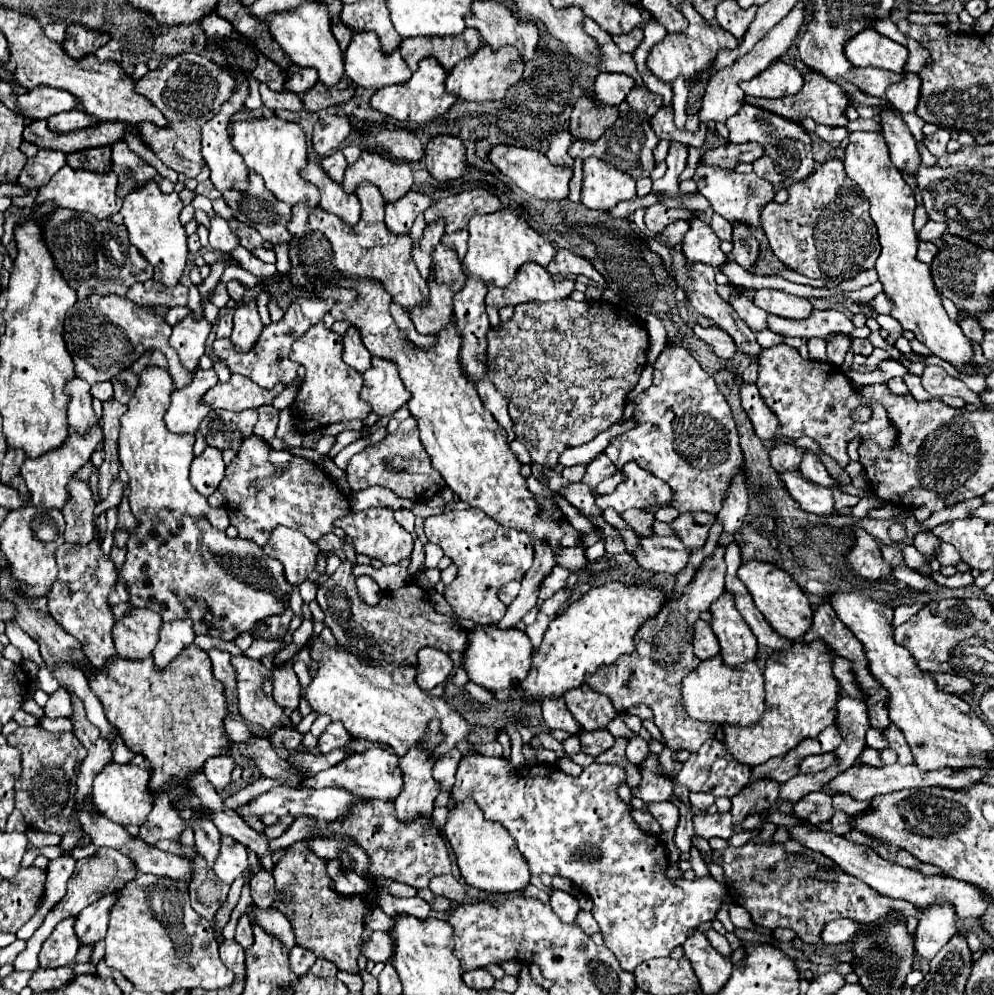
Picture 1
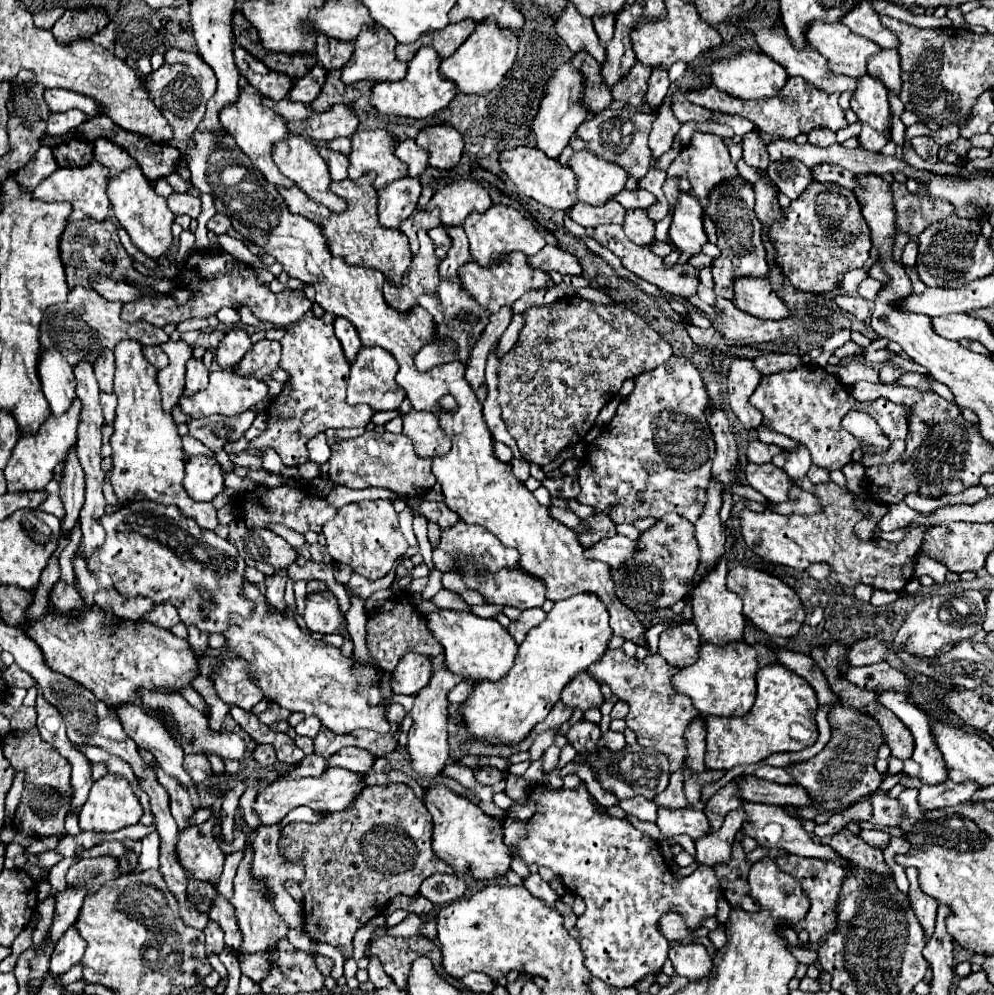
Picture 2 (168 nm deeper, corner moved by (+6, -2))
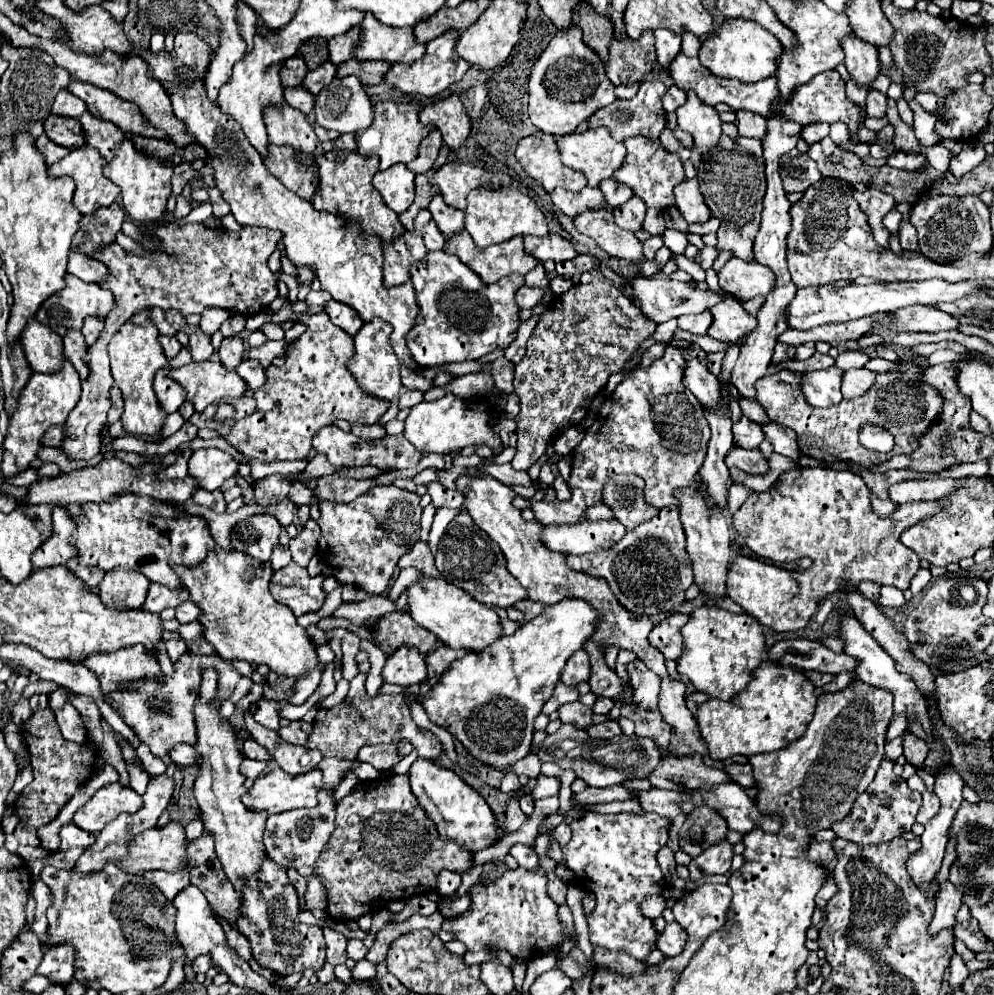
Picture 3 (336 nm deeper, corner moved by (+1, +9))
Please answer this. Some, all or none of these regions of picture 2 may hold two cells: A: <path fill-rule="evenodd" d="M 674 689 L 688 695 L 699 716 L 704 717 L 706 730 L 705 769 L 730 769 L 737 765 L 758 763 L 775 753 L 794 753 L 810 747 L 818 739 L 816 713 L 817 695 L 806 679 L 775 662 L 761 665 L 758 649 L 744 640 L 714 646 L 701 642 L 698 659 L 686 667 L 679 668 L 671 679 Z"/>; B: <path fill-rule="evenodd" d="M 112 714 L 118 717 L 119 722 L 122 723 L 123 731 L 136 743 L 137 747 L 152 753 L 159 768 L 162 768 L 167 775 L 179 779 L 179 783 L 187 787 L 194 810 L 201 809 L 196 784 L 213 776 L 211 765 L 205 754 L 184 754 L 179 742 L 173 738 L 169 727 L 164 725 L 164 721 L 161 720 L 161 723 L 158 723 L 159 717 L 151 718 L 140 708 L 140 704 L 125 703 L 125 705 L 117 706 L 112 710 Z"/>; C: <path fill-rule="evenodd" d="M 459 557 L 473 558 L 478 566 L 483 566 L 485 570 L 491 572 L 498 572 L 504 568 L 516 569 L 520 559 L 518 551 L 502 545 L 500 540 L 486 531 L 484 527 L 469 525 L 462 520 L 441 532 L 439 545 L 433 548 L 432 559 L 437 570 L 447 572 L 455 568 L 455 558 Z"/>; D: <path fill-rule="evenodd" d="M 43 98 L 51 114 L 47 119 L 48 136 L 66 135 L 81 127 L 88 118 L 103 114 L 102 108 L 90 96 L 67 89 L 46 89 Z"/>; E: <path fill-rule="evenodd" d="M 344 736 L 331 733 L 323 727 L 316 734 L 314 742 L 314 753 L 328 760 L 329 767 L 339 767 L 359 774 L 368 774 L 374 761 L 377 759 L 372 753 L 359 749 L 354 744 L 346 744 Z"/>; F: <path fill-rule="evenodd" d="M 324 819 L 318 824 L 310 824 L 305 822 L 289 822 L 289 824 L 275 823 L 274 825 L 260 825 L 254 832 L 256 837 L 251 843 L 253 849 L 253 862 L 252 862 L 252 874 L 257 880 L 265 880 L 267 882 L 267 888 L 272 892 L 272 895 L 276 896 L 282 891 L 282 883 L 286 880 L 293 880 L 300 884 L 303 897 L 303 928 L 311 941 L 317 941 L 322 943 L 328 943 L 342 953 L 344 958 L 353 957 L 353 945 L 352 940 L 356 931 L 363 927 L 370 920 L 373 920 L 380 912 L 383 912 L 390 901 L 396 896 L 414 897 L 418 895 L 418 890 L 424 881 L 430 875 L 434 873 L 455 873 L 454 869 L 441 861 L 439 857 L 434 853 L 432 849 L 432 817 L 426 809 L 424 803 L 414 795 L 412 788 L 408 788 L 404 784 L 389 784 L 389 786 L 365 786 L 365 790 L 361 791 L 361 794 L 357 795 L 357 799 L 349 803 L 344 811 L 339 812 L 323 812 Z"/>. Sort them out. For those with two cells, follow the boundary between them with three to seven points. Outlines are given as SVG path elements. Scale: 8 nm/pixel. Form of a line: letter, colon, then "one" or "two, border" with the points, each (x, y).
A: two, border (760, 664), (754, 675), (754, 701), (744, 715), (729, 717), (709, 714), (704, 717)
B: two, border (185, 754), (182, 759), (182, 765), (195, 784)
C: one
D: two, border (51, 112), (78, 108), (89, 117)
E: two, border (346, 744), (343, 744), (328, 760)
F: two, border (284, 825), (280, 836), (280, 848), (288, 858), (302, 861), (304, 878), (299, 883)

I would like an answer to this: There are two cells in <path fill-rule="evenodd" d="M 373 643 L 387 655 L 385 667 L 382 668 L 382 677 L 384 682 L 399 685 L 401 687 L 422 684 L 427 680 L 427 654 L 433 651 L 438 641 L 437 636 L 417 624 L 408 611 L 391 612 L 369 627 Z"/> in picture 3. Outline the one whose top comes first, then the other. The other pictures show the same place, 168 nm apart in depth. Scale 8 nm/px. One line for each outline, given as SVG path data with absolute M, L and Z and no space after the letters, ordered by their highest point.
M394 611L379 617L369 629L373 643L388 657L403 645L413 646L427 656L438 641L437 636L417 624L408 611Z
M400 646L385 661L385 667L382 668L384 682L401 687L422 684L428 678L425 658L426 656L413 646Z

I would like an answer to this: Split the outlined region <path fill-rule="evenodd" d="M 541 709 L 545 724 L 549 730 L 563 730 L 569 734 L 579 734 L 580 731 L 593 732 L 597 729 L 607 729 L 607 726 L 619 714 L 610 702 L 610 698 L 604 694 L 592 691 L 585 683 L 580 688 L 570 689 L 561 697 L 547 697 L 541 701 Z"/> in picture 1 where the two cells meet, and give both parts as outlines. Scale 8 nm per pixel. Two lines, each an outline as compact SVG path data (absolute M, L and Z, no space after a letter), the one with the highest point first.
M586 683L580 688L570 689L564 693L562 699L583 731L607 729L607 726L619 715L609 697L592 691Z
M547 697L541 701L541 709L545 724L549 730L563 730L569 734L579 734L583 729L578 721L574 719L572 713L569 712L566 702L561 697Z

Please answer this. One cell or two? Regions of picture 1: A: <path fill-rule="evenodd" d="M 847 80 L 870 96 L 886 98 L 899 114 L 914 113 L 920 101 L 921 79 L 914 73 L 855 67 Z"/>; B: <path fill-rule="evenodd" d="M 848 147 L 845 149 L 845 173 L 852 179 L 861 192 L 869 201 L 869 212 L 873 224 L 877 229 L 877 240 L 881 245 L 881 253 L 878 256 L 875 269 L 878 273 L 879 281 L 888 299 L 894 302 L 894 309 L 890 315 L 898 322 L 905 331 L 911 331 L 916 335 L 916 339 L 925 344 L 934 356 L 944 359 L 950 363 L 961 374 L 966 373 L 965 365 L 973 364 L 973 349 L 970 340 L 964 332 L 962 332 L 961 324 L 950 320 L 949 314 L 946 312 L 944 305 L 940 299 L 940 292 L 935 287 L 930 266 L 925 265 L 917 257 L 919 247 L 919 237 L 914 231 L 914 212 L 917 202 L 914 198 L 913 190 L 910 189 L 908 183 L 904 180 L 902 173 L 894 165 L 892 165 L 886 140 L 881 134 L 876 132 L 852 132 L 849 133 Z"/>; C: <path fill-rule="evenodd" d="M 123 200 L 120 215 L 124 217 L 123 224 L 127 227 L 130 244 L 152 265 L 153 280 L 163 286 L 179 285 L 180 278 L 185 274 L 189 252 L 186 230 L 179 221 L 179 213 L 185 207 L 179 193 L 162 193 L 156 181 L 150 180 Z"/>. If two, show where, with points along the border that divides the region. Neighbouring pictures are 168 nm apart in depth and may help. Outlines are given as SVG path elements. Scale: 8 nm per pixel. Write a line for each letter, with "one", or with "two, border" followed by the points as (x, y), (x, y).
A: two, border (905, 75), (887, 88), (884, 93), (885, 97)
B: one
C: one

